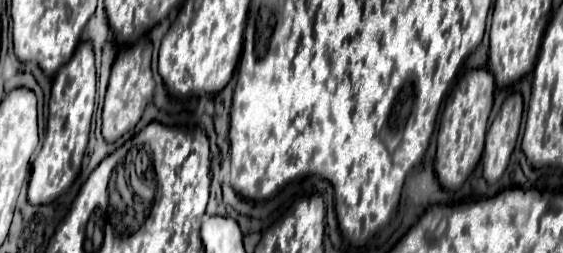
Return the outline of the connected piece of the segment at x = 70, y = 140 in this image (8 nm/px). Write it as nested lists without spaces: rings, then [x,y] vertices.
[[[89,41],[81,43],[73,59],[59,69],[53,79],[53,91],[49,99],[49,121],[43,149],[33,161],[31,181],[29,181],[29,203],[53,203],[61,193],[65,193],[81,171],[81,161],[89,141],[89,125],[93,117],[93,103],[97,91],[95,79],[95,57]]]

